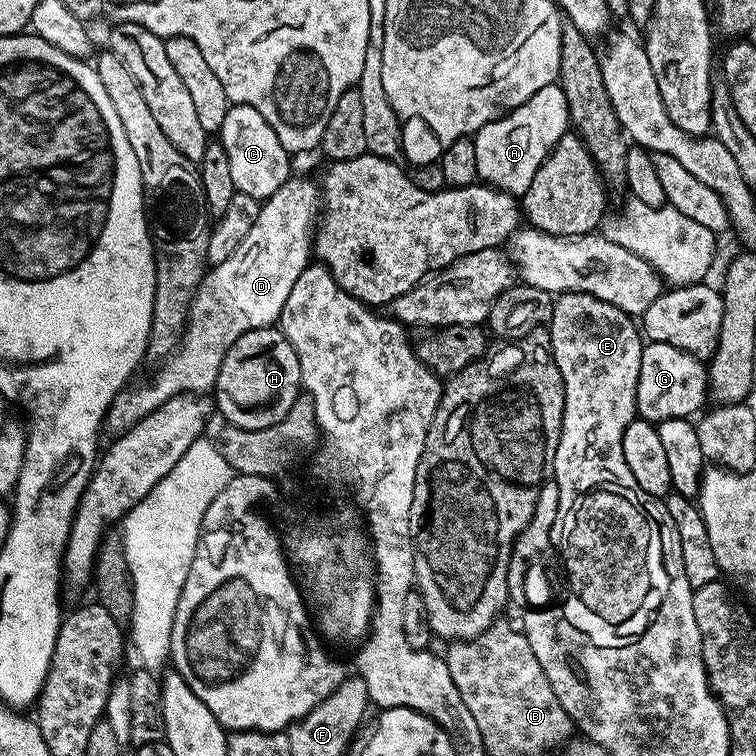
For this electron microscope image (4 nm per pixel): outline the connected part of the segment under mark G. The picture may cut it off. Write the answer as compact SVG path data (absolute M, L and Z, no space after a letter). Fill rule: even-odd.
M666 342L645 343L636 387L636 416L639 419L659 422L666 419L692 418L709 400L708 368L705 361Z

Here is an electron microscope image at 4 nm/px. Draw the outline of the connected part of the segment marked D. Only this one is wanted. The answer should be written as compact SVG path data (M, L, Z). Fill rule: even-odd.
M293 174L287 182L278 186L270 198L261 203L258 218L254 218L254 226L246 233L246 238L238 245L238 250L226 258L226 262L214 264L204 273L204 281L188 307L188 326L184 330L184 339L180 341L176 351L159 365L160 368L149 380L141 384L133 383L126 386L114 398L108 408L107 427L113 428L113 433L127 432L134 427L143 416L148 416L154 410L165 404L170 398L185 394L208 394L216 387L216 379L220 373L222 362L226 358L226 350L242 338L250 330L273 327L282 314L282 306L286 306L286 298L290 290L294 290L294 282L298 282L298 274L306 270L314 256L314 233L318 227L316 211L322 208L322 192L312 180Z

